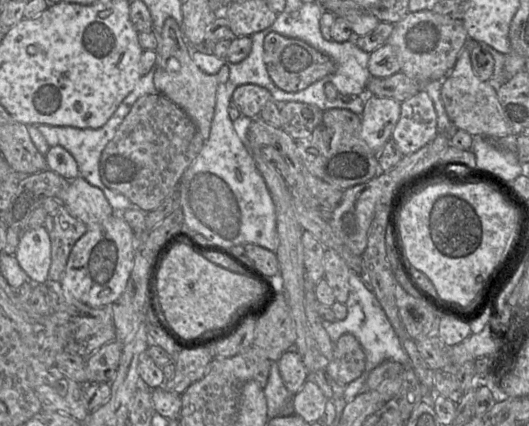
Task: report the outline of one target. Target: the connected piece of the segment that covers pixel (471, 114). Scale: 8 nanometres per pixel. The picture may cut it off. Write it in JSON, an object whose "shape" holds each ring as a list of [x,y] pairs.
{"shape":[[[463,48],[450,73],[442,80],[441,98],[454,129],[463,130],[474,138],[491,141],[512,140],[511,130],[506,123],[497,98],[498,84],[480,80],[473,71],[470,49]]]}

